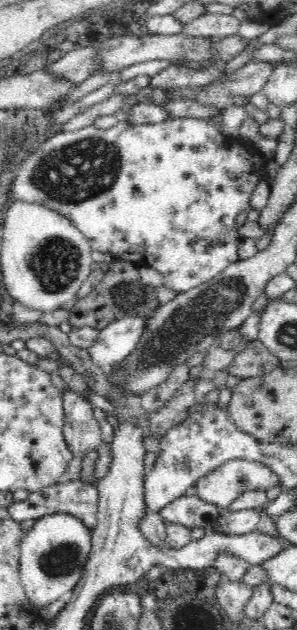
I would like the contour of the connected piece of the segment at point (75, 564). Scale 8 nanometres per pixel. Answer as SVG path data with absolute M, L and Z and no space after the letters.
M51 513L39 517L21 541L20 577L34 613L56 600L67 599L80 581L91 550L88 526L68 513Z

